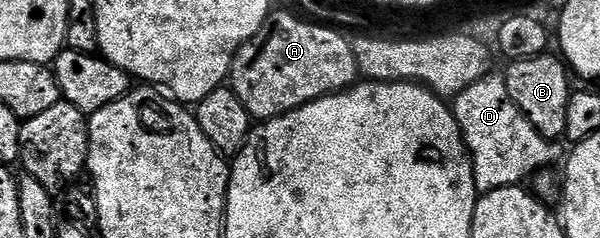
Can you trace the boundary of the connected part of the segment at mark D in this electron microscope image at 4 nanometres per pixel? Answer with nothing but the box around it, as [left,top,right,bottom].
[451,71,561,194]

